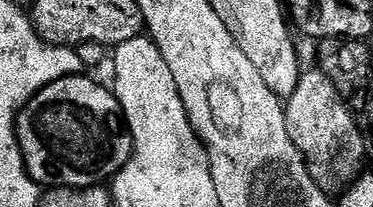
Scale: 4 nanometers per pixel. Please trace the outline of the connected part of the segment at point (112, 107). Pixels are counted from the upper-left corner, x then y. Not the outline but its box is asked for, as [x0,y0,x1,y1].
[16,77,132,188]

